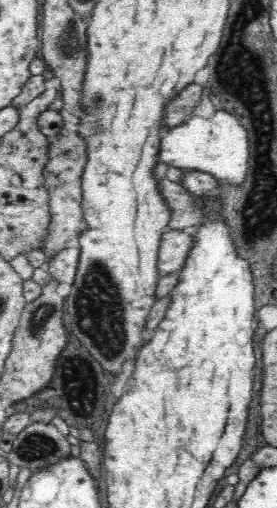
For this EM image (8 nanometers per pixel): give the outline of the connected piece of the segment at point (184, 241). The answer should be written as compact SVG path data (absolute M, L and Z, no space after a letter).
M168 229L161 235L157 253L157 267L159 268L160 278L181 269L194 242L193 235L184 233L183 230Z

